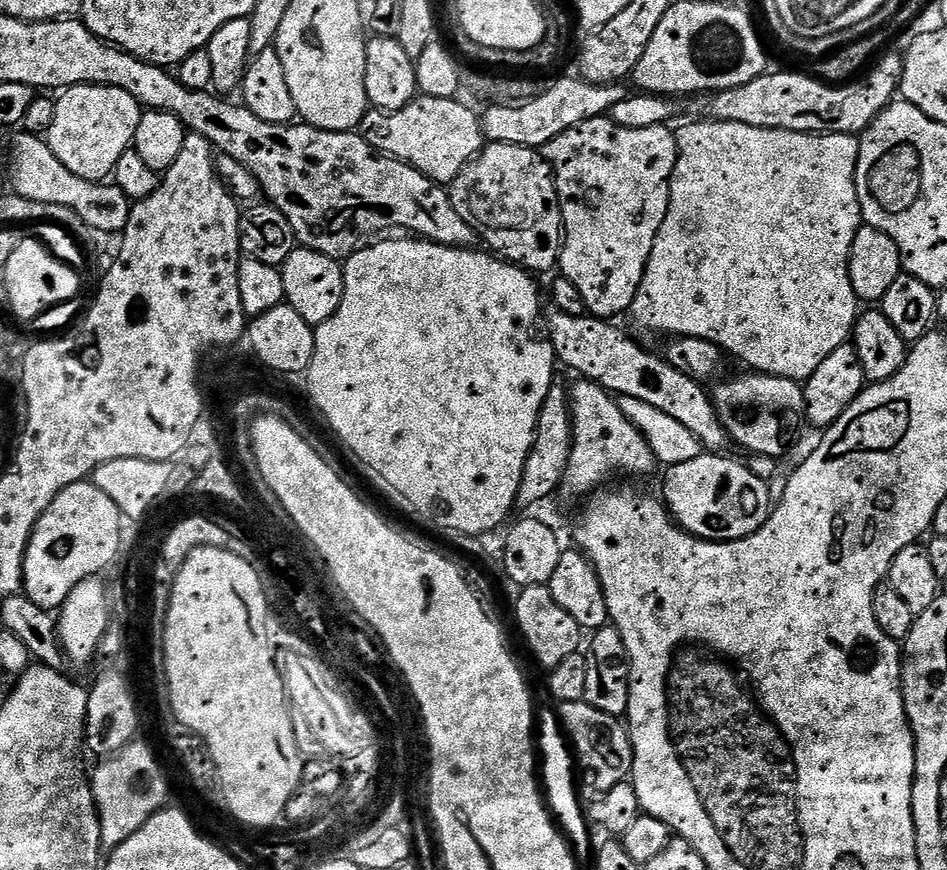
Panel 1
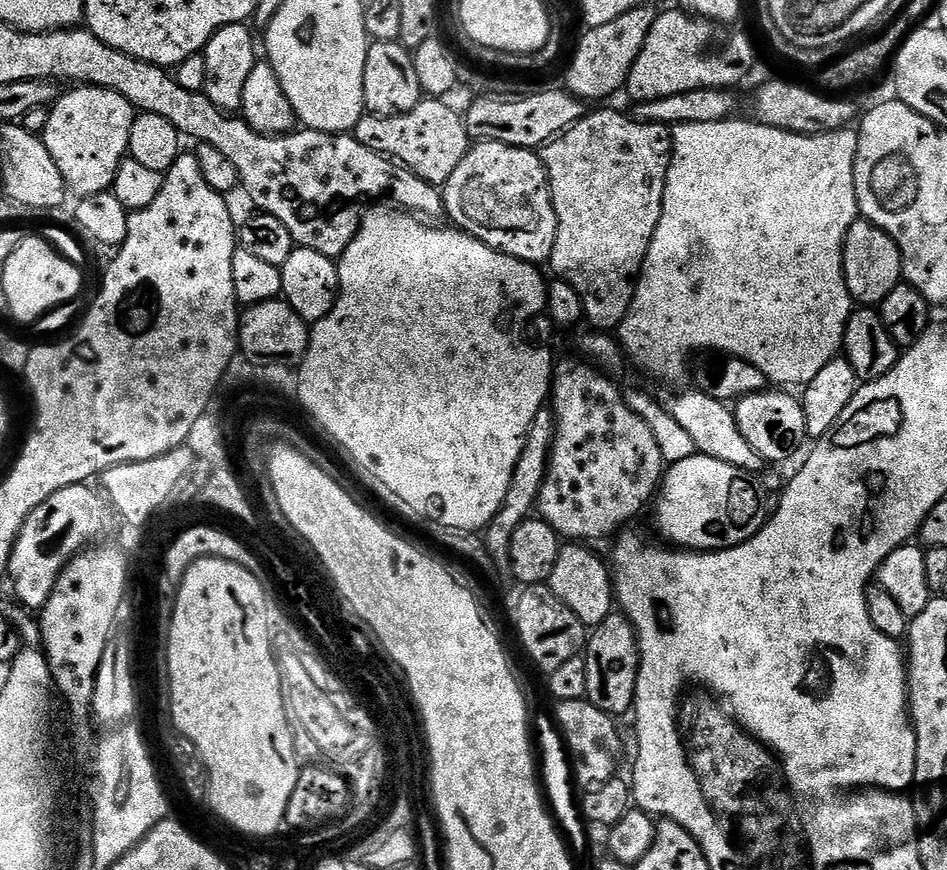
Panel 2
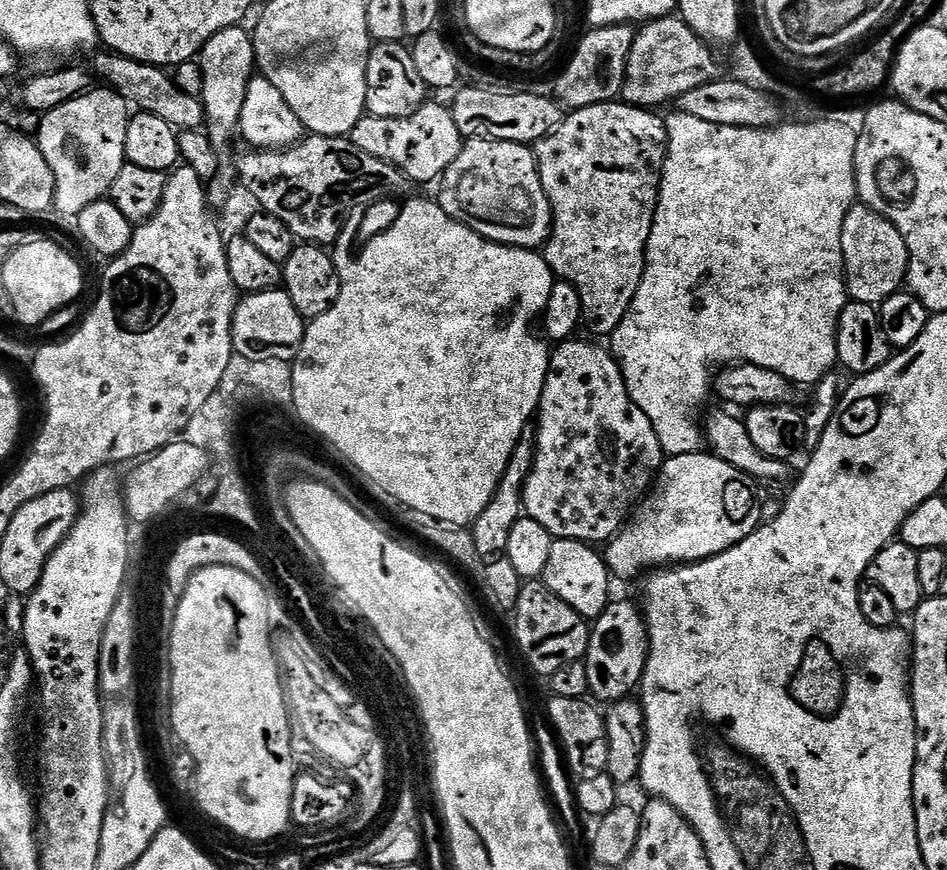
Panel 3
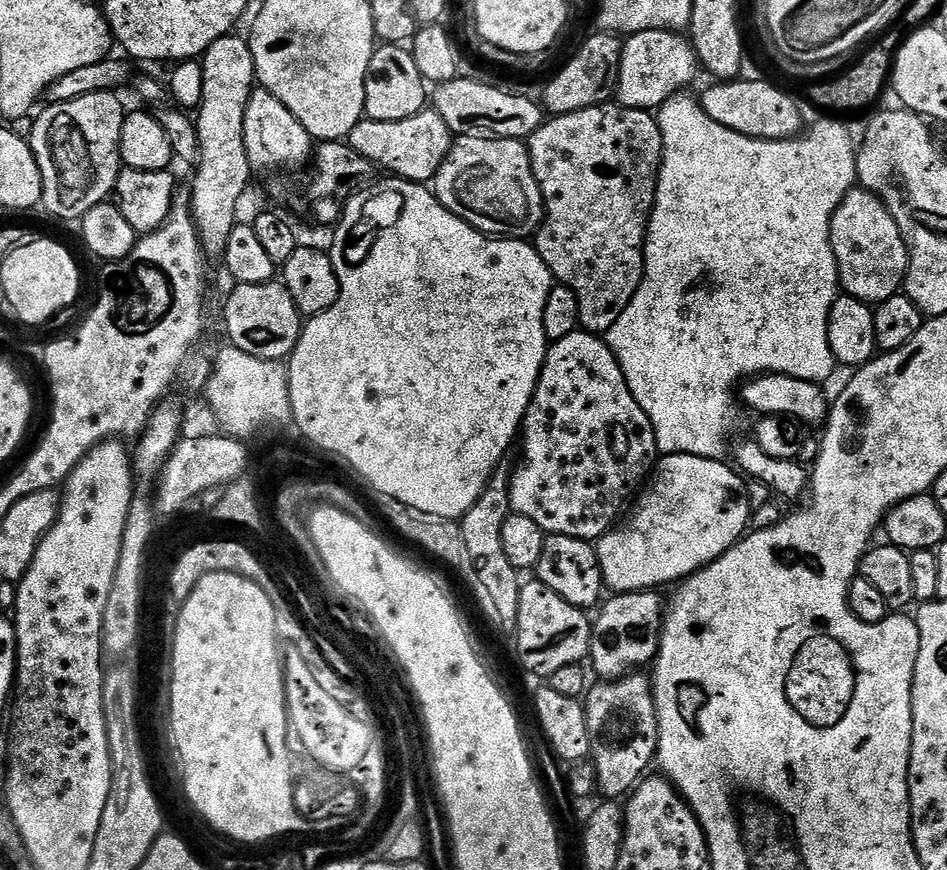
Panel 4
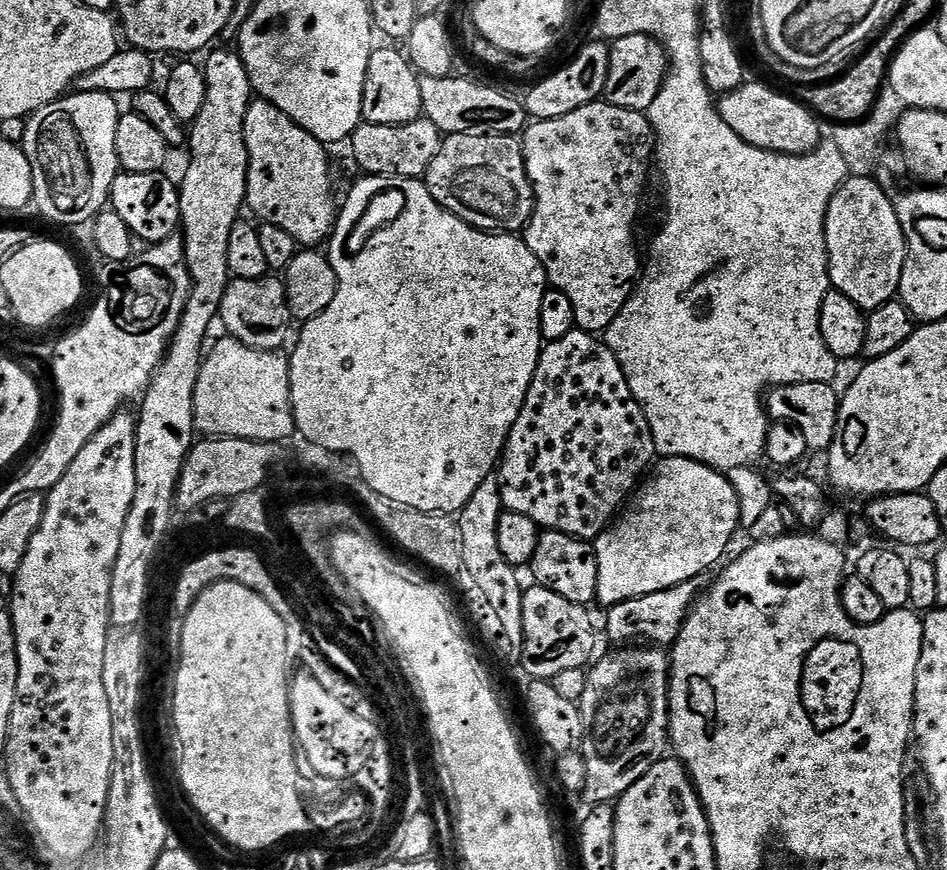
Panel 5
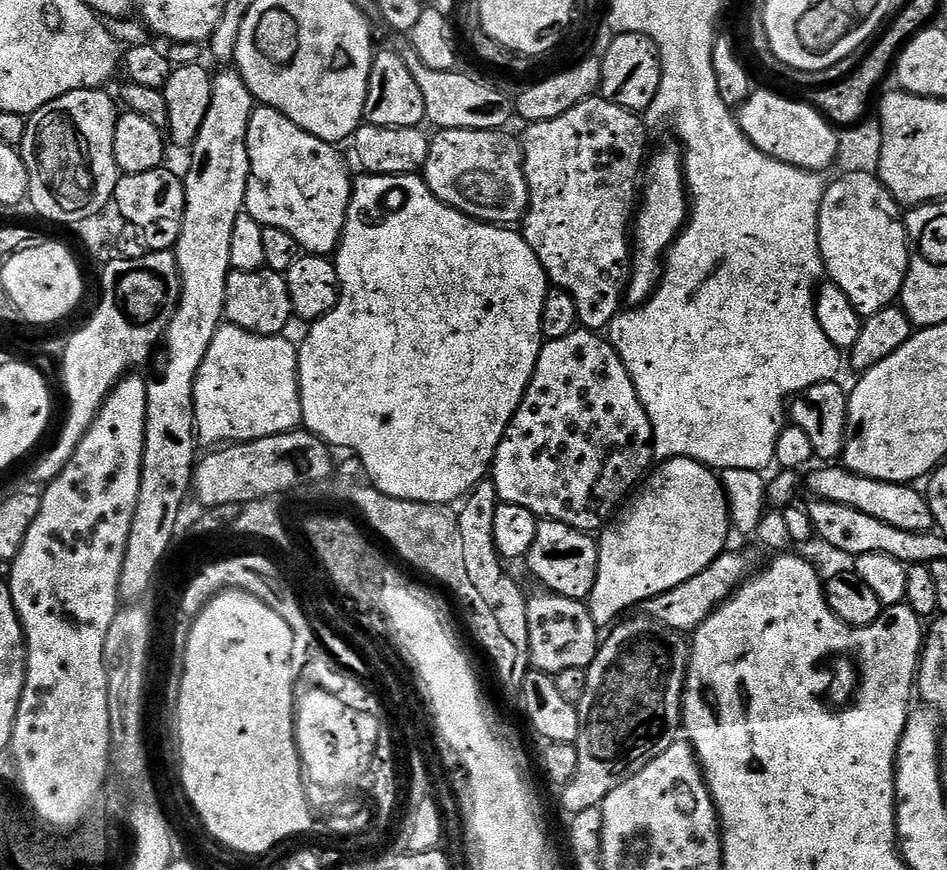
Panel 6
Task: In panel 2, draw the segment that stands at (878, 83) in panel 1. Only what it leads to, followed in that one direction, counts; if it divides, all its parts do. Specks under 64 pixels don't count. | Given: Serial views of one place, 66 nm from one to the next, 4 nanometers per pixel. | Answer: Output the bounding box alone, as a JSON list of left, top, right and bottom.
[752,80,857,136]

